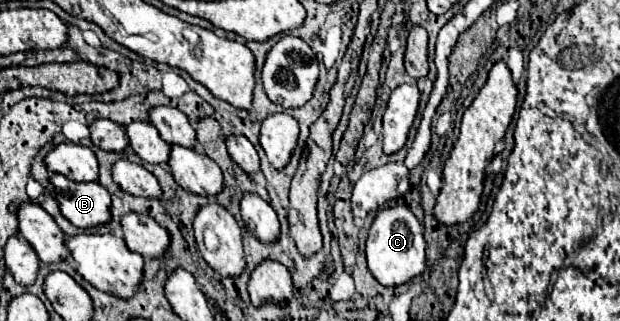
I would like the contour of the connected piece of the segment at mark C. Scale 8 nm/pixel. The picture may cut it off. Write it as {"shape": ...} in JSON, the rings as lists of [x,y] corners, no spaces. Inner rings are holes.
{"shape":[[[407,205],[379,209],[367,237],[367,267],[381,285],[403,285],[425,271],[425,239],[423,227]]]}

